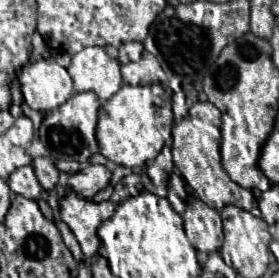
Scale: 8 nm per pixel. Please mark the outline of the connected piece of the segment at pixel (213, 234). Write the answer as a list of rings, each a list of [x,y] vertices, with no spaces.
[[[189,197],[187,209],[183,213],[185,233],[193,247],[201,253],[213,253],[223,243],[223,229],[221,229],[221,213],[197,197]]]

